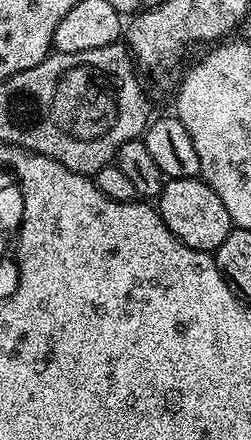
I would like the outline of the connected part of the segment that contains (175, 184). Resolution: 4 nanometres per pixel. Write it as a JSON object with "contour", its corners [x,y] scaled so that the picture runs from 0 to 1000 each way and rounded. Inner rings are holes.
{"contour":[[[797,405],[661,407],[641,443],[622,448],[618,470],[665,523],[681,523],[681,532],[697,532],[713,550],[777,568],[861,575],[865,564],[888,559],[888,541],[904,541],[904,532],[936,516],[873,441],[857,441],[857,432],[841,432],[841,423]]]}

